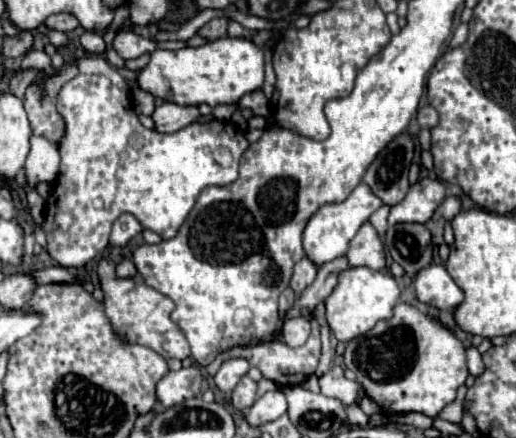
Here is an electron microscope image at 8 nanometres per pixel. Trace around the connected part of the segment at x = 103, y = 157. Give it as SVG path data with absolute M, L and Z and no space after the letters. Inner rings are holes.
M81 57L75 59L75 65L79 67L79 75L75 79L71 79L67 85L63 85L63 89L59 91L57 97L57 109L63 115L65 123L67 123L67 131L63 135L63 139L59 141L59 153L61 153L61 169L59 169L59 177L55 181L55 191L51 195L51 199L47 201L47 209L45 209L45 223L43 225L53 225L51 231L47 233L47 251L49 255L61 265L61 267L83 267L87 265L91 259L95 259L99 253L103 253L103 249L107 247L107 239L111 233L111 225L113 221L121 215L121 213L133 213L137 217L137 221L143 225L143 229L151 229L155 233L159 233L163 239L171 239L177 235L181 223L185 221L185 217L189 215L191 207L195 205L195 199L199 197L199 193L205 189L205 185L229 185L237 179L237 169L239 169L239 157L243 155L243 151L249 147L249 141L245 139L245 135L235 129L231 123L225 121L211 121L211 123L193 123L183 127L181 131L175 133L159 133L159 131L149 131L139 123L137 113L131 107L129 101L129 87L127 81L119 75L119 71L105 59L105 57ZM215 157L231 157L231 165L221 165L217 163Z

